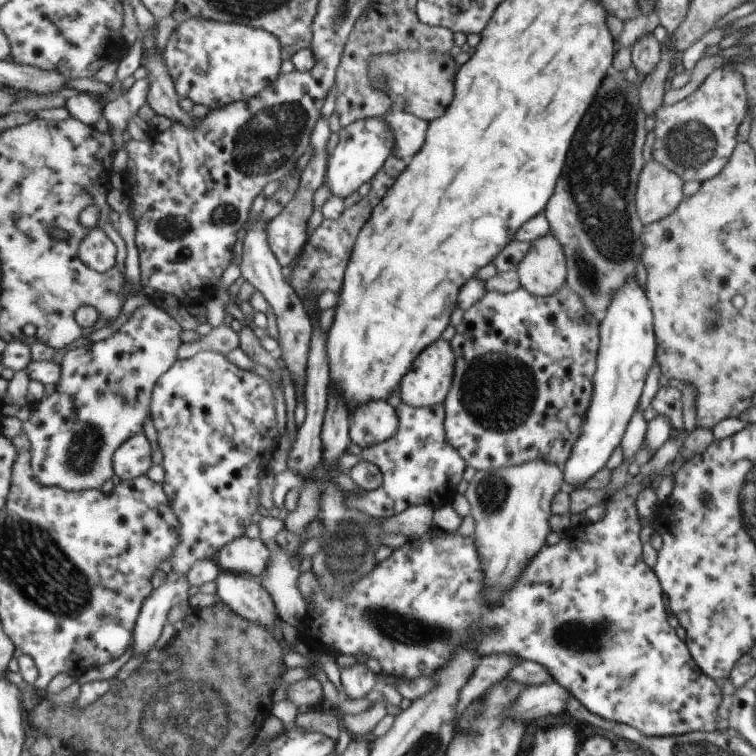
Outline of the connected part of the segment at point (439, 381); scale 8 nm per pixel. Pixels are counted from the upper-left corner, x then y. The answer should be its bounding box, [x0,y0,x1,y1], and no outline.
[399,338,455,407]

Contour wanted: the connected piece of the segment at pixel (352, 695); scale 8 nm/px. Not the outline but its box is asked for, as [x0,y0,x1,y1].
[341,662,376,700]

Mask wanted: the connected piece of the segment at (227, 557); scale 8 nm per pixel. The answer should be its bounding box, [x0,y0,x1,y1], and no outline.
[212,536,270,580]

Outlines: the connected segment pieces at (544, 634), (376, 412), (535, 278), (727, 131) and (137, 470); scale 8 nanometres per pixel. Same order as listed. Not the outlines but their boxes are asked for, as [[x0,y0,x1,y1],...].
[[298,434,722,736],[349,400,398,448],[516,232,568,296],[652,79,746,183],[116,432,152,481]]

